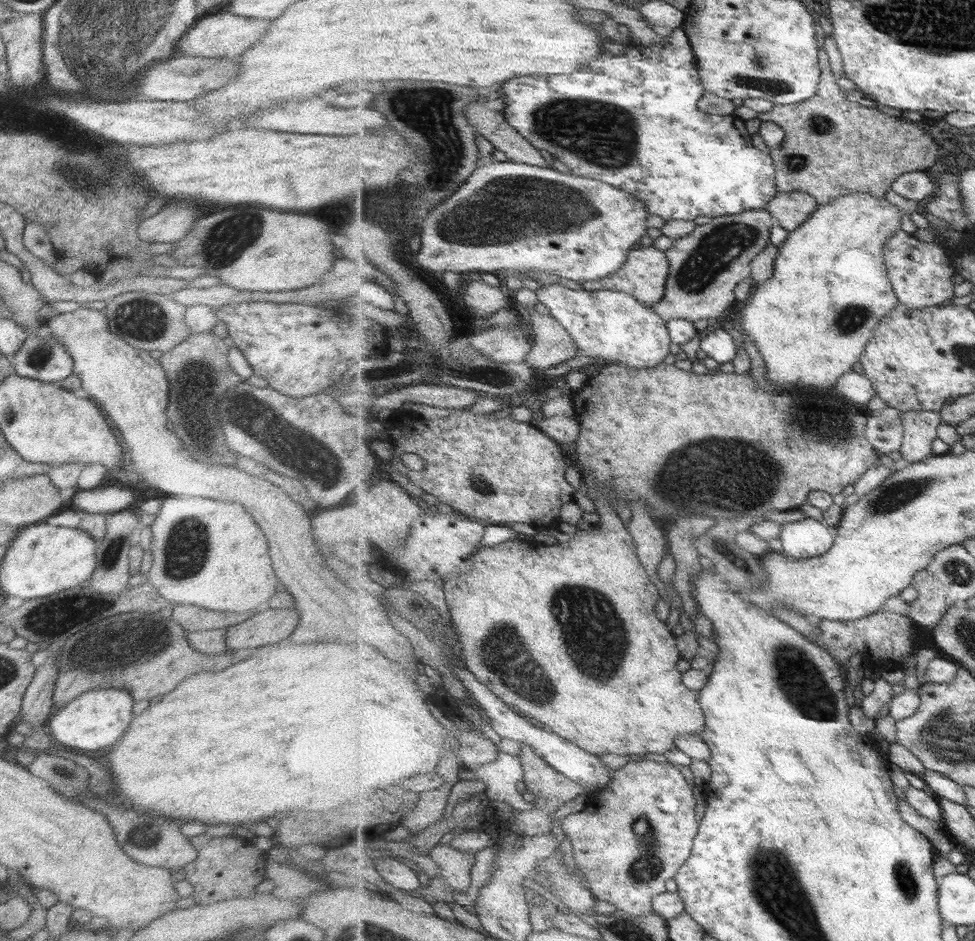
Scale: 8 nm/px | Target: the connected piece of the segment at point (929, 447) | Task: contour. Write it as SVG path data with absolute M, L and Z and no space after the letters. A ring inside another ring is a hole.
M910 411L904 413L905 445L901 449L902 461L909 465L926 462L935 456L935 441L939 438L942 412Z

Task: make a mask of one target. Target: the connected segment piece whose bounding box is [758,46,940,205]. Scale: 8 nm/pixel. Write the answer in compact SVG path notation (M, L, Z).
M824 46L820 48L820 58L823 79L819 95L796 108L792 105L775 104L772 112L758 116L762 121L779 124L787 132L782 148L771 152L777 168L779 192L808 192L821 205L832 204L834 200L850 196L854 192L868 192L872 196L886 198L890 188L902 175L926 171L938 162L940 144L926 130L922 130L916 122L882 112L879 106L866 107L849 100L832 71L830 56Z

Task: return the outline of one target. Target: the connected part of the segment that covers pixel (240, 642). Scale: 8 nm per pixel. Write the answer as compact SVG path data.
M262 608L252 618L234 624L228 628L228 650L249 649L250 646L266 646L276 642L286 642L288 636L300 622L300 613L296 608Z

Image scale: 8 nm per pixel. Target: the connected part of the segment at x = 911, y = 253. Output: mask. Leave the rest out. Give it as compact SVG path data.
M902 229L886 243L886 262L899 300L908 308L924 309L948 304L956 296L954 276L959 271L954 258L936 243L924 242Z

